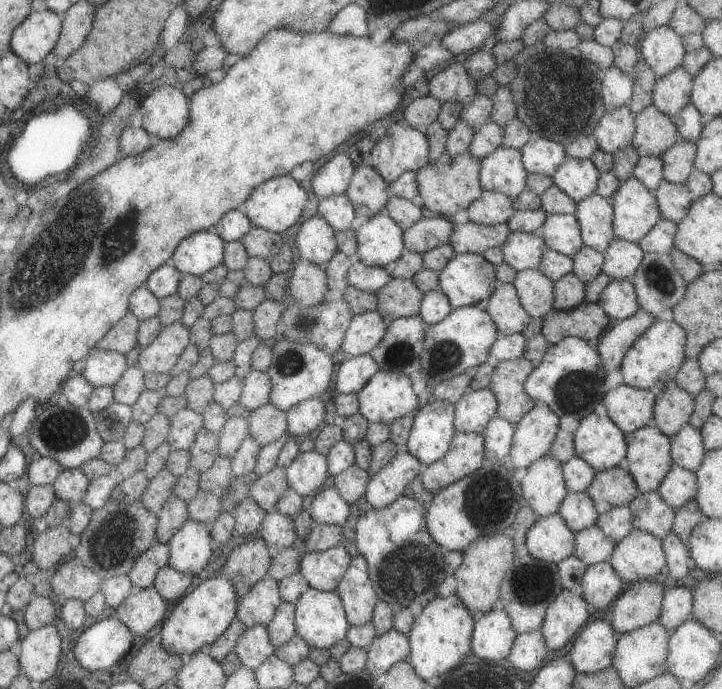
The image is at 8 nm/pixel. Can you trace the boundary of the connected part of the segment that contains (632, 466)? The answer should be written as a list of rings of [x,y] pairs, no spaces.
[[[643,426],[624,436],[625,457],[616,465],[627,472],[638,493],[655,491],[672,468],[669,438],[654,427]]]

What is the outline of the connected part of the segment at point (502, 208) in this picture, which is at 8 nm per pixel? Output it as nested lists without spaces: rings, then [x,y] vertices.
[[[485,191],[479,194],[467,208],[467,220],[479,225],[506,223],[514,214],[511,199],[499,192]]]

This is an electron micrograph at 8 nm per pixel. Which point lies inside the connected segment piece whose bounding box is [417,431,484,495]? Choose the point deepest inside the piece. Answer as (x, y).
(464, 455)

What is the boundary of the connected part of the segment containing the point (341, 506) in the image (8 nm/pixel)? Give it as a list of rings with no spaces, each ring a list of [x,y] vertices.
[[[328,483],[315,494],[306,512],[314,524],[342,527],[349,515],[349,505],[339,498],[339,494]]]

